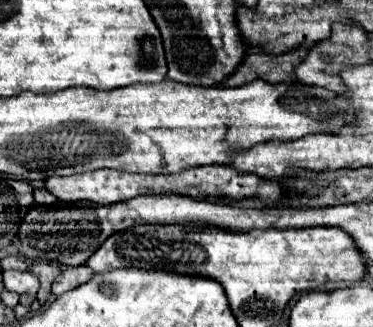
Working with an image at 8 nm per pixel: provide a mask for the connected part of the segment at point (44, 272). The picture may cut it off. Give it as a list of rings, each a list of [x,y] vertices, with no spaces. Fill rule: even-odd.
[[[34,263],[34,265],[30,265],[30,271],[32,271],[32,273],[36,273],[36,275],[38,275],[38,279],[40,279],[38,301],[40,301],[40,305],[44,305],[44,303],[48,301],[48,297],[50,297],[50,287],[52,287],[54,279],[58,277],[60,269],[58,269],[58,267],[52,267],[52,265],[48,265],[48,263],[46,263],[46,265]]]

